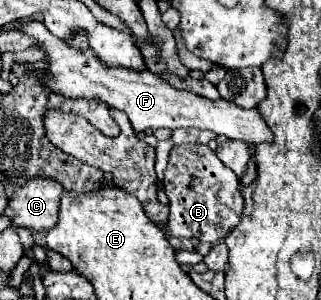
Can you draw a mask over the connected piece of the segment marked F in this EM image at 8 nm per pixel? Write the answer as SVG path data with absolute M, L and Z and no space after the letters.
M38 20L22 22L20 30L32 38L38 40L40 48L46 52L48 58L48 76L52 80L44 80L44 84L70 98L98 98L106 102L110 108L118 108L128 114L130 124L134 130L154 130L154 128L202 128L212 130L220 136L226 136L230 140L242 140L252 146L260 142L272 142L272 132L264 118L260 116L258 108L242 110L236 104L230 104L228 100L208 100L202 96L196 96L188 90L176 90L166 80L150 74L150 72L134 72L128 68L110 68L94 56L94 50L76 50L64 44L60 38L56 38L46 26Z

